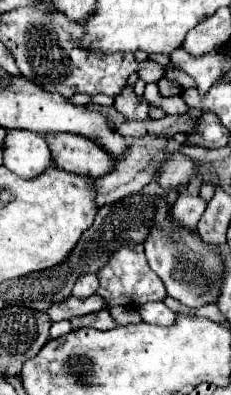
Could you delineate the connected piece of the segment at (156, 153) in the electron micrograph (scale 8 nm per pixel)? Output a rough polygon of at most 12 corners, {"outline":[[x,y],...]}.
{"outline":[[137,138],[113,172],[95,180],[97,206],[153,180],[165,138]]}

